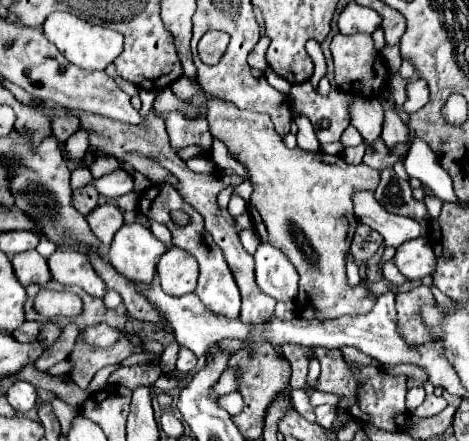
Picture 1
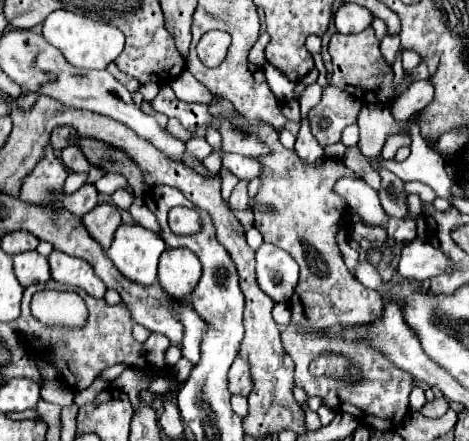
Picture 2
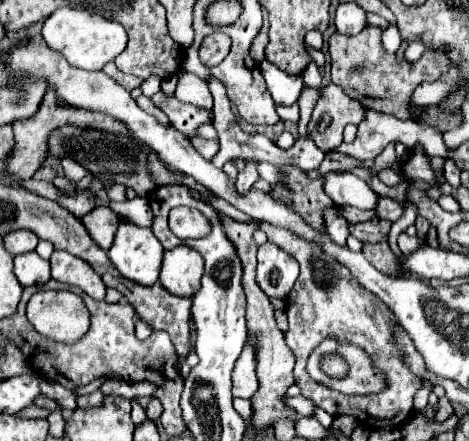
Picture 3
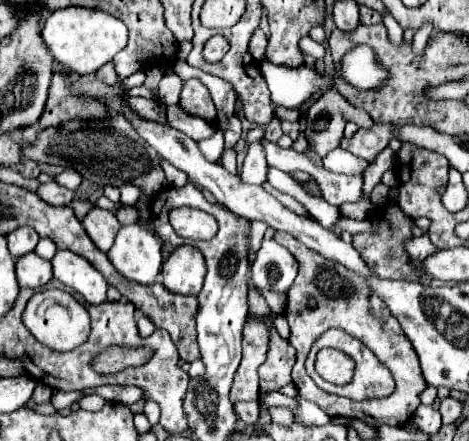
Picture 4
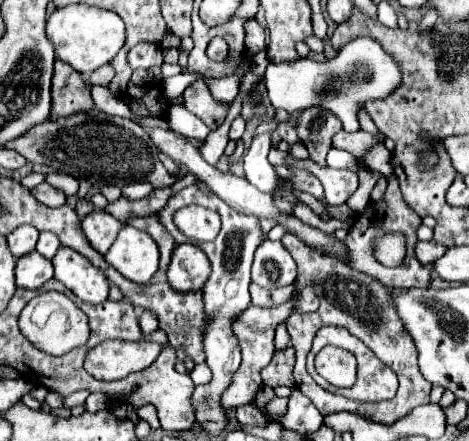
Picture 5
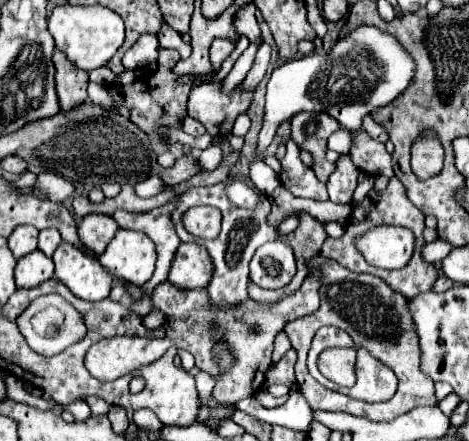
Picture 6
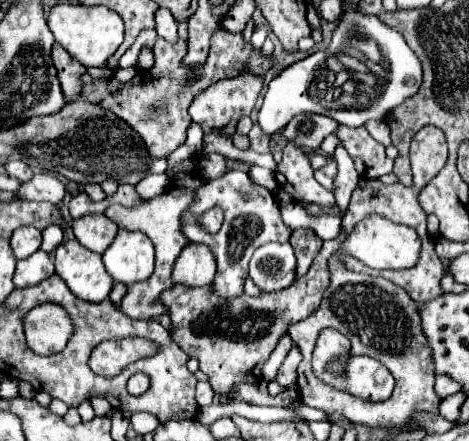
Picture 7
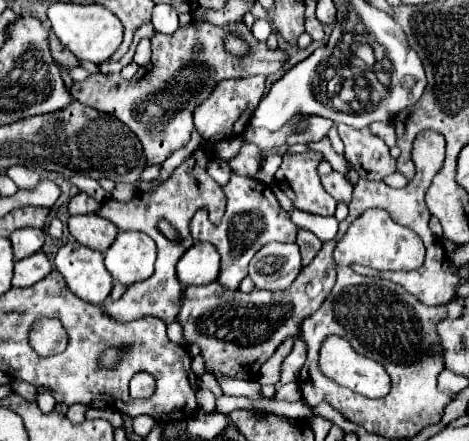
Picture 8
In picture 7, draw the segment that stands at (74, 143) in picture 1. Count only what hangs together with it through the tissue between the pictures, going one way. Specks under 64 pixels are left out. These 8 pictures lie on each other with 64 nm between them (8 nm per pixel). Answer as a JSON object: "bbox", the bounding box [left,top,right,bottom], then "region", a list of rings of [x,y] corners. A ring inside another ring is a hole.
{"bbox":[16,172,66,204],"region":[[[48,172],[34,174],[34,178],[22,184],[16,194],[16,198],[22,198],[22,200],[52,202],[52,204],[60,204],[64,196],[66,196],[66,186],[54,174],[48,174]]]}

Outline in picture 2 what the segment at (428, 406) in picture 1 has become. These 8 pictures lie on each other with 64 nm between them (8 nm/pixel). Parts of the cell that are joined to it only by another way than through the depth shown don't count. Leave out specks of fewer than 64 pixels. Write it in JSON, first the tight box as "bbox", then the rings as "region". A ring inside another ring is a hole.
{"bbox":[420,398,448,418],"region":[[[434,398],[434,400],[430,400],[430,402],[426,402],[426,404],[422,406],[420,414],[422,414],[422,416],[428,416],[428,418],[438,418],[438,416],[442,416],[446,410],[448,410],[446,398]]]}

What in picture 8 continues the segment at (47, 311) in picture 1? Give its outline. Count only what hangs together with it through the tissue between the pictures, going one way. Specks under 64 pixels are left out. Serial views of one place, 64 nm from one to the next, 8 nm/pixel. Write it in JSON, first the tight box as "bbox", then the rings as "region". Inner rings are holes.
{"bbox":[30,318,68,356],"region":[[[42,318],[32,324],[30,346],[38,354],[42,354],[42,356],[60,354],[60,352],[64,352],[66,344],[68,344],[68,334],[58,318]]]}

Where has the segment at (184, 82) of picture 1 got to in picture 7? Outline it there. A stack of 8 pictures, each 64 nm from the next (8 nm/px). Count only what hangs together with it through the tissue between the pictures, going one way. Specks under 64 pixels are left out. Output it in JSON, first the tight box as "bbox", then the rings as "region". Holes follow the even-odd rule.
{"bbox":[190,76,262,132],"region":[[[240,76],[240,78],[228,78],[218,80],[206,90],[198,92],[190,104],[190,116],[196,124],[202,126],[204,132],[220,132],[230,120],[238,120],[244,114],[244,108],[254,108],[256,98],[262,90],[262,78],[260,76]]]}

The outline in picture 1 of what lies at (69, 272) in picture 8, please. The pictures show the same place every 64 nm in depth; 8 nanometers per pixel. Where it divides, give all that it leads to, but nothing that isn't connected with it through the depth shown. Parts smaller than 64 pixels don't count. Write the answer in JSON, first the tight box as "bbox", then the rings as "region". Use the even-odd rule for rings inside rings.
{"bbox":[48,248,106,298],"region":[[[58,248],[48,258],[48,266],[52,278],[64,286],[78,286],[90,296],[98,296],[98,298],[106,294],[106,282],[94,270],[90,260],[80,252],[66,252]]]}

